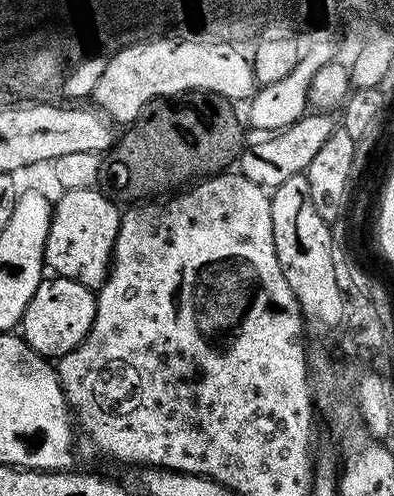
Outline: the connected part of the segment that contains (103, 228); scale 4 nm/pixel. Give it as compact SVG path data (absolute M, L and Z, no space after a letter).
M100 188L66 189L56 198L51 227L47 231L45 264L58 277L75 279L98 290L109 276L113 248L119 235L122 210Z

